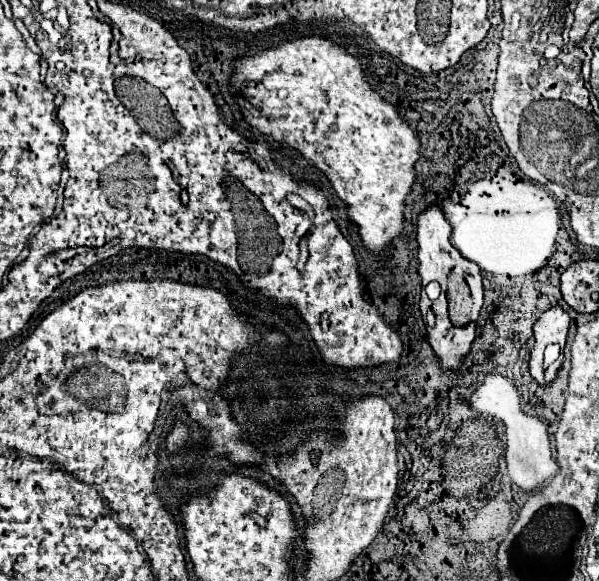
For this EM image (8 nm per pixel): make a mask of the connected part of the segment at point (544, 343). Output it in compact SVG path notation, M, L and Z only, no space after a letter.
M550 307L534 323L534 349L530 353L530 373L538 383L550 383L563 361L570 315L560 307Z

